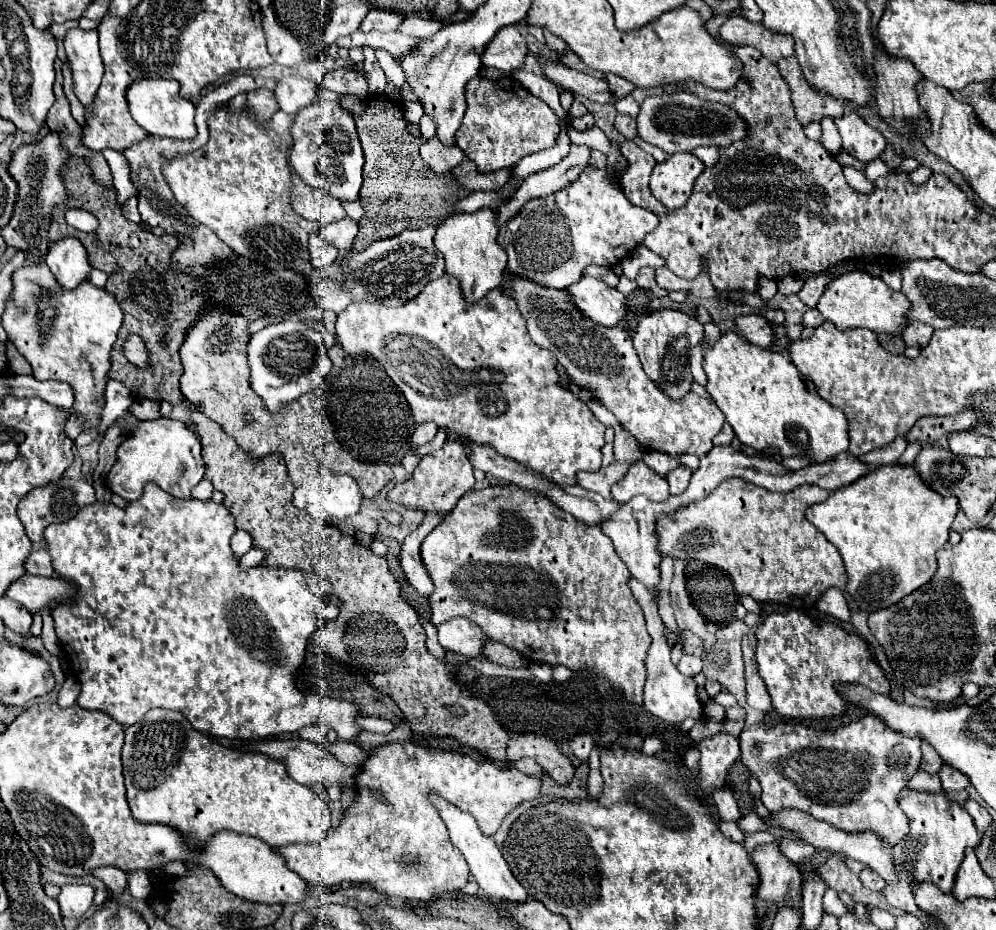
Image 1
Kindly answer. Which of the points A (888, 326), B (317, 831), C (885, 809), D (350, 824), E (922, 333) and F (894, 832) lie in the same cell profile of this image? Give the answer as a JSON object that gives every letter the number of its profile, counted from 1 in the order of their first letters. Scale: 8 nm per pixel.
{"A":1,"B":2,"C":3,"D":4,"E":5,"F":3}

